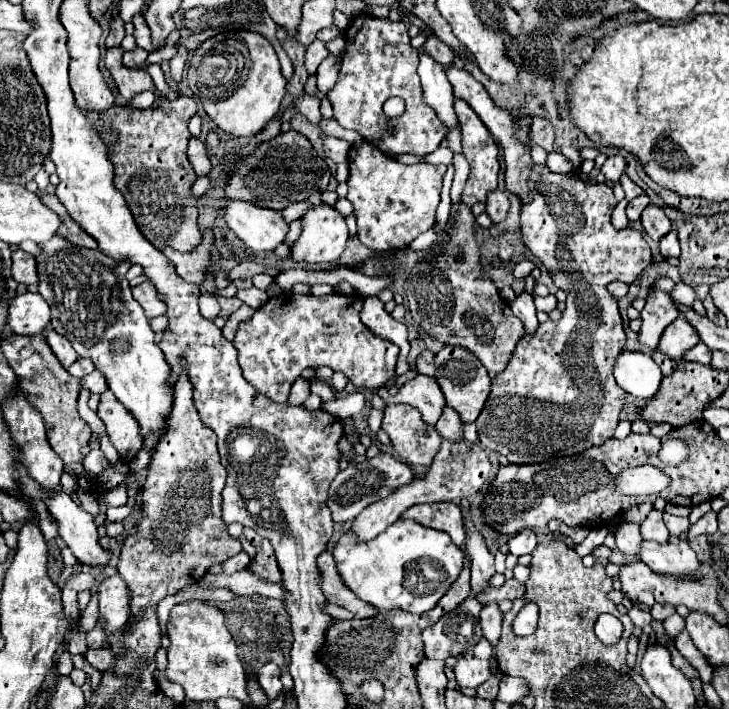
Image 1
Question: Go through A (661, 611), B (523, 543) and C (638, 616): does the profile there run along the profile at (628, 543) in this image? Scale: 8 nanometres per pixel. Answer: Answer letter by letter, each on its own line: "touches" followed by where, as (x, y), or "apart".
A: apart
B: apart
C: apart

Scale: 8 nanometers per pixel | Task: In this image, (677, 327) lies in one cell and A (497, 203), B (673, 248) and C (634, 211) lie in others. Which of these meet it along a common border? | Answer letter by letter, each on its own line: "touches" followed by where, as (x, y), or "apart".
A: apart
B: apart
C: apart

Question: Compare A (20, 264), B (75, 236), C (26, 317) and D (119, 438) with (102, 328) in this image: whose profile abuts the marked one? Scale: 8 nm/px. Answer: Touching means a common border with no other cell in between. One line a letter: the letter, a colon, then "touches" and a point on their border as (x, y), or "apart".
A: touches (37, 269)
B: touches (75, 245)
C: touches (48, 305)
D: touches (128, 411)

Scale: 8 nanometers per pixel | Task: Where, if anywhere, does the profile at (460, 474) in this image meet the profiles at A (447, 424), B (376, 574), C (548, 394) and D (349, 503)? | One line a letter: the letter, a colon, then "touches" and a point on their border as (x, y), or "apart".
A: touches (452, 440)
B: touches (374, 536)
C: touches (482, 446)
D: touches (382, 498)

